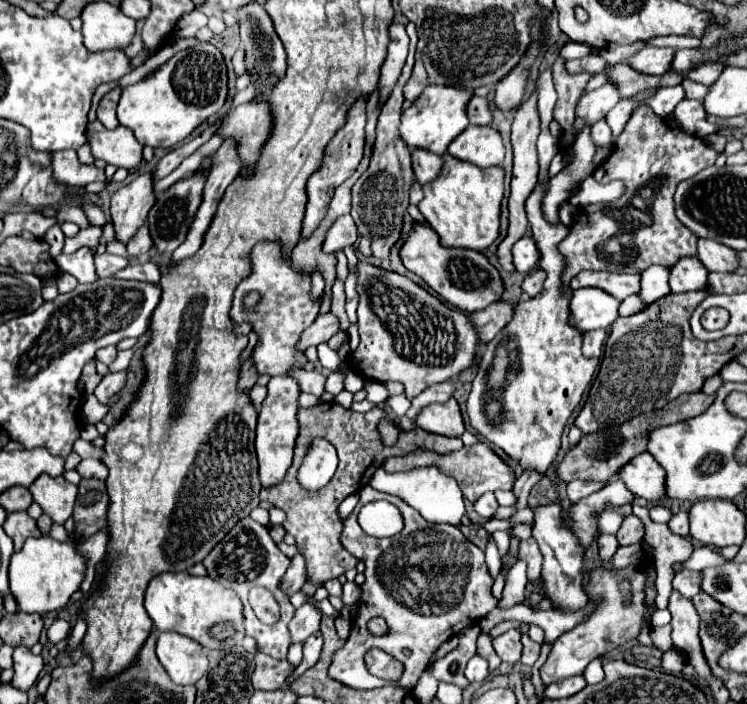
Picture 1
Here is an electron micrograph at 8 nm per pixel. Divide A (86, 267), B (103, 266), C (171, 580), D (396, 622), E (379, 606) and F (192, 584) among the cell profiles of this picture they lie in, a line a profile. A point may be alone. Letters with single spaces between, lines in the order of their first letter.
A
B
C F
D E

